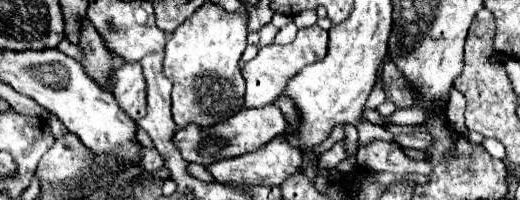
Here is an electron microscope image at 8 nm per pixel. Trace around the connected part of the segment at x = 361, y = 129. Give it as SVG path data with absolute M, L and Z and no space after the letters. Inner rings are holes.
M366 120L362 124L358 124L356 128L358 128L358 136L360 136L360 146L368 146L374 140L392 142L392 138L394 138L394 134L390 130L386 130L384 126L378 126L378 124L372 124Z

